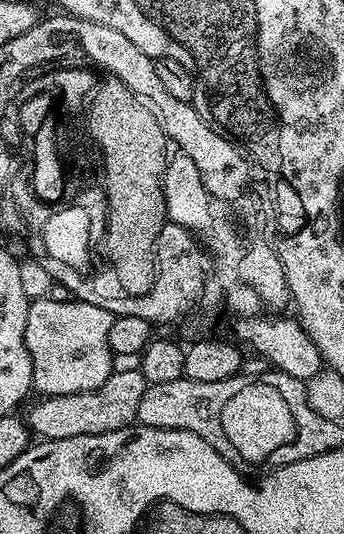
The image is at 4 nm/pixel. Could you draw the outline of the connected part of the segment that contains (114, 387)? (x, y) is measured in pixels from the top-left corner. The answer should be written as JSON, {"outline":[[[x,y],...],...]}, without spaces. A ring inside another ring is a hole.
{"outline":[[[140,369],[112,372],[103,384],[91,391],[79,391],[75,395],[41,397],[38,405],[30,411],[29,417],[27,416],[27,424],[38,438],[47,441],[126,429],[137,421],[139,403],[143,399],[146,384],[145,376],[141,374]]]}

